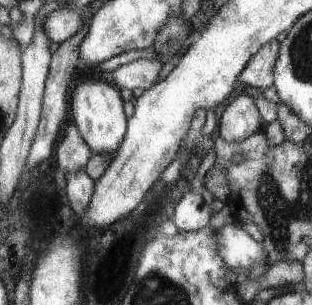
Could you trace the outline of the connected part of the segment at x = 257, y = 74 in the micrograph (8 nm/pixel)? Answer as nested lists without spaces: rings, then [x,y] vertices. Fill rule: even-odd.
[[[276,40],[265,43],[252,60],[244,66],[237,80],[244,87],[269,88],[272,85],[272,68],[276,61],[277,49]]]

